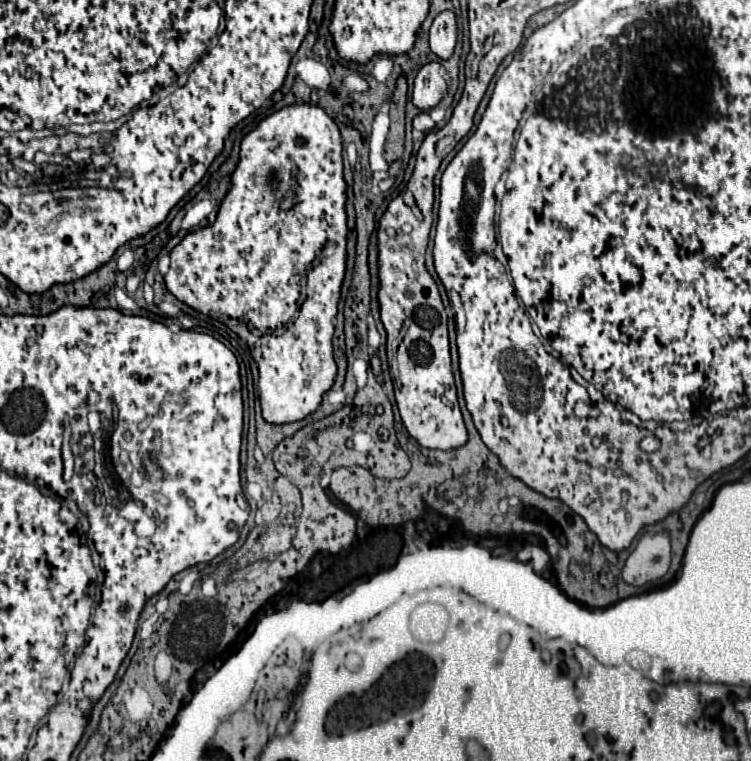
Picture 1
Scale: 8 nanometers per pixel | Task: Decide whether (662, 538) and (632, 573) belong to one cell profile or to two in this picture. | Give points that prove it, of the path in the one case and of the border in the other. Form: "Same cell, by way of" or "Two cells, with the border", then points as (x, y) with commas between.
Same cell, by way of (646, 555)

